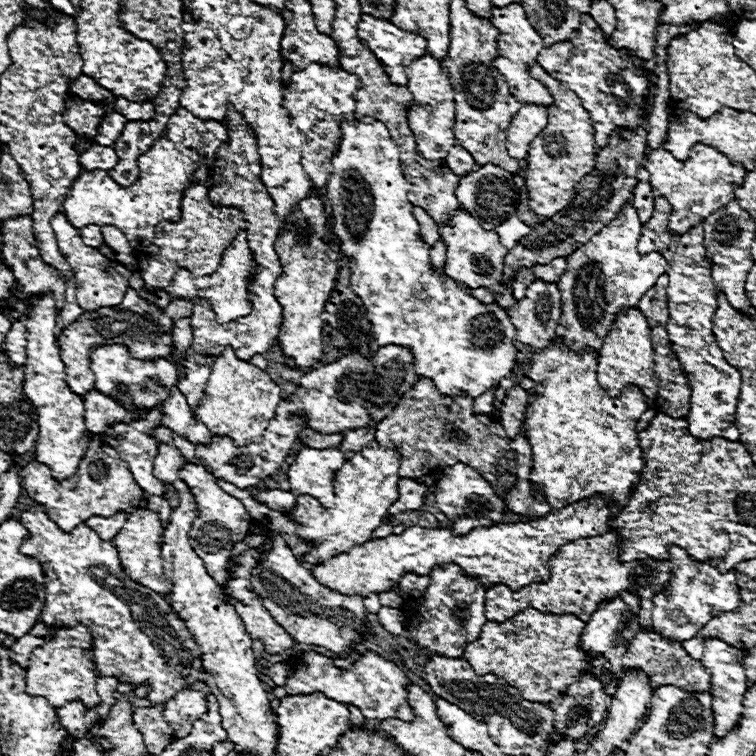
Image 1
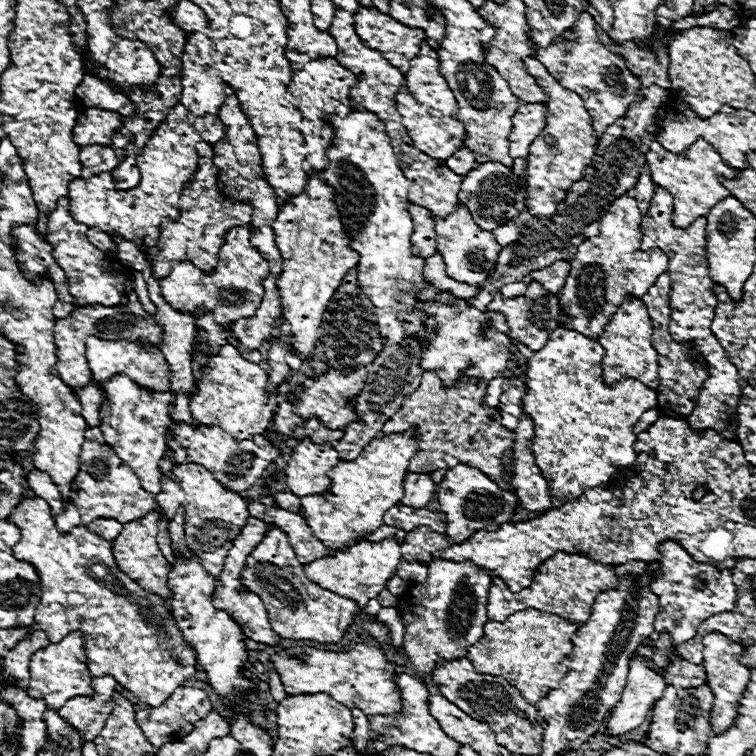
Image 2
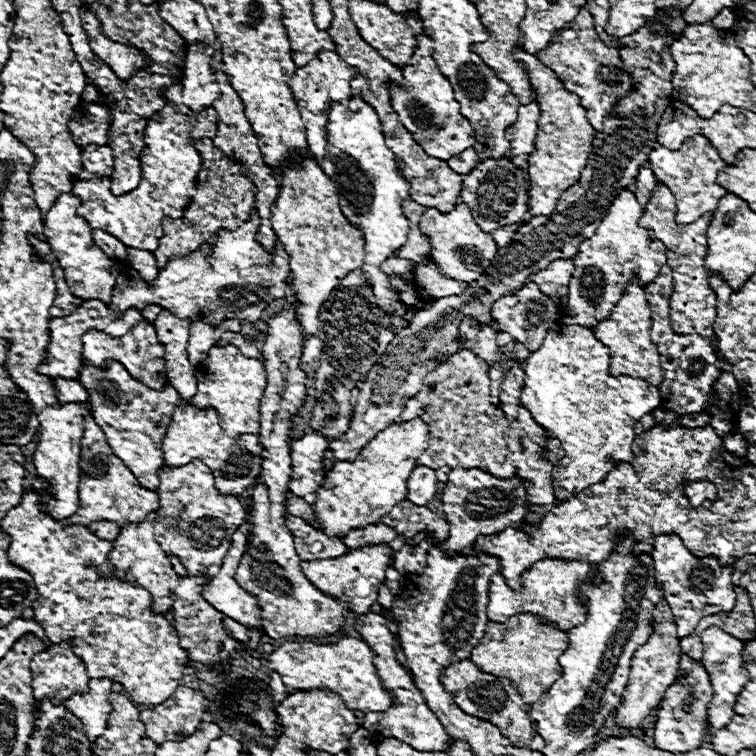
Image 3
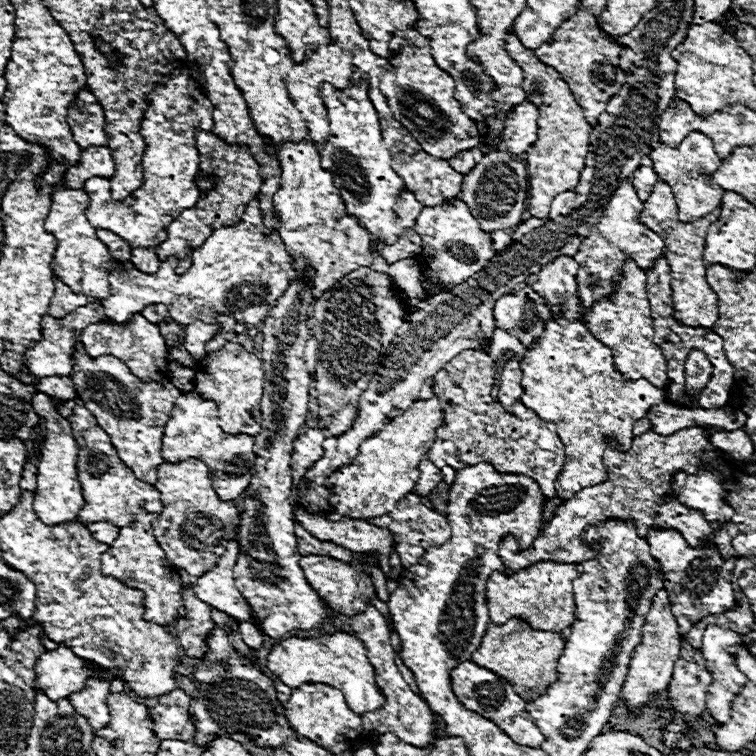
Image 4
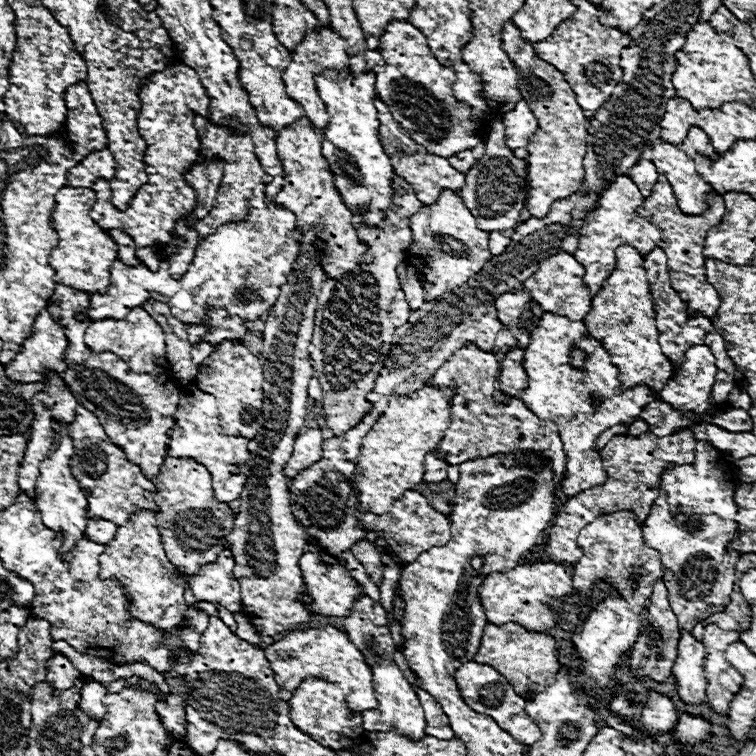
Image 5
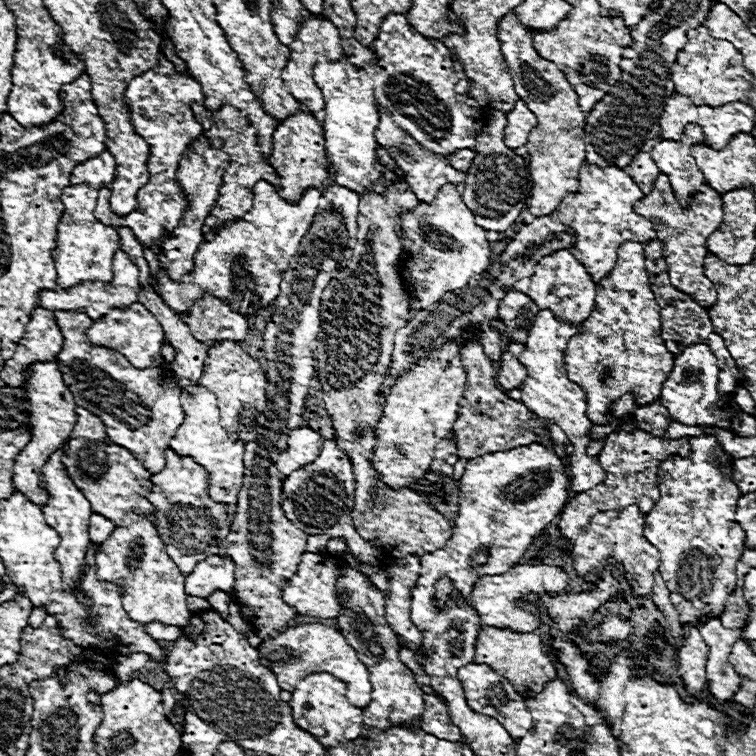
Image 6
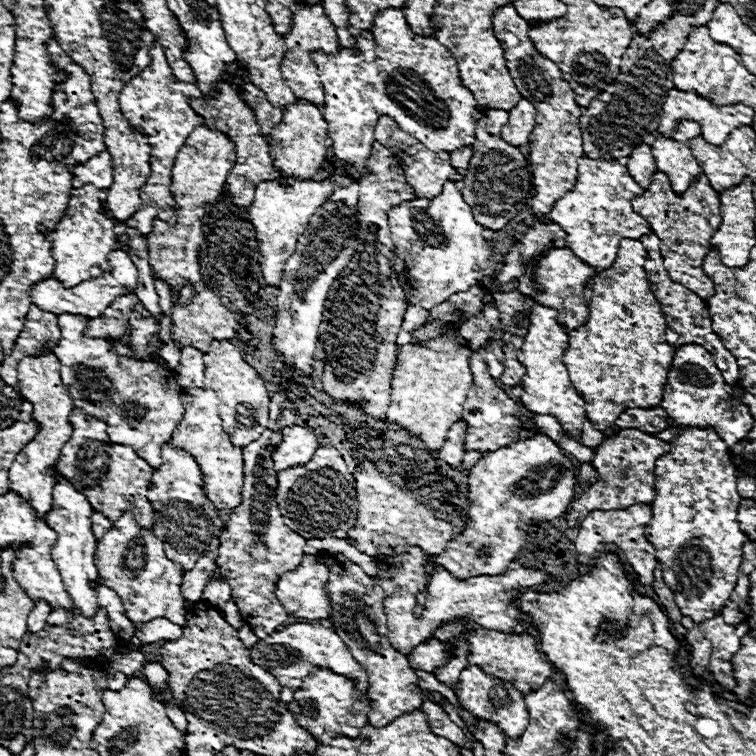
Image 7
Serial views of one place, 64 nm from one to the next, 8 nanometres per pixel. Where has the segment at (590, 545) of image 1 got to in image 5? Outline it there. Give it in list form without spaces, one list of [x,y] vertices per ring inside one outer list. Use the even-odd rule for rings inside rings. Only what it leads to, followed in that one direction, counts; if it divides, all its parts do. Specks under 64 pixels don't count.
[[[546,562],[546,564],[524,564],[504,574],[488,574],[480,584],[478,596],[486,612],[488,624],[502,626],[516,622],[530,632],[544,632],[558,622],[558,614],[552,610],[556,600],[562,600],[572,592],[572,568]]]

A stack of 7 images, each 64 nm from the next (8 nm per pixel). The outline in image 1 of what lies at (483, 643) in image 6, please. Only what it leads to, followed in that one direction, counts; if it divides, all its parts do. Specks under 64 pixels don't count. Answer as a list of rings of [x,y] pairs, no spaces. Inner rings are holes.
[[[524,610],[524,614],[516,614],[508,622],[486,622],[480,638],[464,648],[464,658],[474,666],[476,674],[494,674],[504,678],[508,684],[516,686],[528,702],[548,702],[556,692],[564,690],[568,682],[580,670],[596,668],[600,672],[606,670],[604,658],[594,662],[588,660],[584,650],[580,650],[580,634],[584,630],[584,622],[570,614],[544,614],[538,610]]]

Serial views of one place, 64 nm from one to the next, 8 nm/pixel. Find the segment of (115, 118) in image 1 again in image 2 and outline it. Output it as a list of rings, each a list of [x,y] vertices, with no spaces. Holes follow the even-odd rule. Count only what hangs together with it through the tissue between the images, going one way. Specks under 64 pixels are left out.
[[[82,108],[72,128],[72,136],[78,146],[88,146],[88,142],[104,142],[104,146],[110,146],[112,132],[118,126],[120,116],[116,112],[100,108]]]

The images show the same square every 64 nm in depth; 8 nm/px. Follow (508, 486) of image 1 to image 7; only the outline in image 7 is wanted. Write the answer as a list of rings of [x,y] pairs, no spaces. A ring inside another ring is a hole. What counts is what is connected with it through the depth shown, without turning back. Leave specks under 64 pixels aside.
[[[472,352],[470,368],[474,376],[474,384],[464,402],[462,418],[468,422],[466,434],[466,450],[498,450],[502,446],[510,446],[512,442],[520,442],[530,438],[536,432],[536,424],[530,420],[528,410],[522,404],[516,404],[506,396],[506,392],[496,384],[496,380],[488,374],[488,366],[482,360],[482,352]]]

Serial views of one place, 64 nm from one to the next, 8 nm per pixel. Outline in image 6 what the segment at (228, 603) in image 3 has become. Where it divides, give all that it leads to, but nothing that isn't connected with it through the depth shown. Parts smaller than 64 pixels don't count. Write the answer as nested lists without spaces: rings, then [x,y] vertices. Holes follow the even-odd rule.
[[[216,554],[200,560],[196,564],[196,568],[186,576],[186,582],[184,582],[186,594],[198,596],[198,598],[206,598],[210,592],[220,588],[220,590],[228,592],[230,598],[234,600],[232,586],[234,586],[232,560],[224,560]]]

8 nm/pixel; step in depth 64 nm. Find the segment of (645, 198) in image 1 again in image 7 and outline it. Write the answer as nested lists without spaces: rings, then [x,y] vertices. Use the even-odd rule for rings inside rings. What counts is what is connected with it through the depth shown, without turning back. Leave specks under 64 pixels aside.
[[[640,144],[632,150],[632,154],[628,156],[628,172],[632,174],[632,178],[636,178],[636,182],[640,182],[640,186],[646,190],[646,186],[652,182],[652,176],[656,172],[654,166],[654,158],[650,154],[650,146],[648,144]]]

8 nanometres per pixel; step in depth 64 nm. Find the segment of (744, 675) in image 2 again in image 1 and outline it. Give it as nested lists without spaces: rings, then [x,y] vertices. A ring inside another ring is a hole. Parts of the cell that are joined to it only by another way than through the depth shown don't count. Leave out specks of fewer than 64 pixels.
[[[708,638],[706,648],[704,648],[704,658],[702,664],[710,670],[710,694],[714,696],[714,730],[716,736],[722,738],[724,734],[728,734],[728,730],[732,730],[736,726],[736,722],[740,720],[740,708],[742,708],[742,698],[746,692],[746,672],[740,664],[744,656],[744,650],[736,648],[736,646],[728,646],[724,640],[718,638]]]

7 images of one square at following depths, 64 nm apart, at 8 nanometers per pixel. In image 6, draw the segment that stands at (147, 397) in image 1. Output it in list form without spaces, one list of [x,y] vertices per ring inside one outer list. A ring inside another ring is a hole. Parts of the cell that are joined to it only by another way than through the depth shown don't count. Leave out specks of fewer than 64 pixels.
[[[134,302],[128,308],[110,310],[104,318],[94,320],[94,324],[86,330],[86,336],[92,344],[118,350],[120,354],[130,358],[132,366],[136,366],[136,368],[144,368],[144,366],[162,368],[164,366],[164,358],[160,356],[160,348],[162,348],[162,340],[164,340],[162,326],[140,302]]]

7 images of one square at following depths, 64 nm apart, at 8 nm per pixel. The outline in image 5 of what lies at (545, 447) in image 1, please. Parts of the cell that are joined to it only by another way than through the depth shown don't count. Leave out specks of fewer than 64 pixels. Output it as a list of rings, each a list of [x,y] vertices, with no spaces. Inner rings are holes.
[[[544,312],[540,322],[536,324],[536,330],[532,330],[522,364],[528,374],[528,386],[520,392],[520,400],[542,420],[556,422],[560,430],[560,438],[566,450],[566,472],[562,480],[562,492],[566,496],[574,496],[586,488],[604,484],[608,476],[600,462],[600,454],[592,450],[594,440],[614,424],[634,422],[640,410],[648,402],[656,400],[656,396],[646,386],[620,390],[618,370],[610,364],[608,352],[596,340],[588,338],[584,322],[572,322],[552,312]],[[572,344],[580,346],[590,356],[584,364],[584,372],[578,372],[570,366]],[[590,394],[602,398],[600,408],[592,408]]]

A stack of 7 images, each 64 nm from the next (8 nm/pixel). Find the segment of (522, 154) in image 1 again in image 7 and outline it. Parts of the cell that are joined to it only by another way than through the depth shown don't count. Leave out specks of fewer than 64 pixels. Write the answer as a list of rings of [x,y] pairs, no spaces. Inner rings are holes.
[[[522,98],[512,110],[510,118],[502,128],[502,140],[512,144],[512,146],[522,146],[528,144],[528,136],[534,128],[534,106]]]

